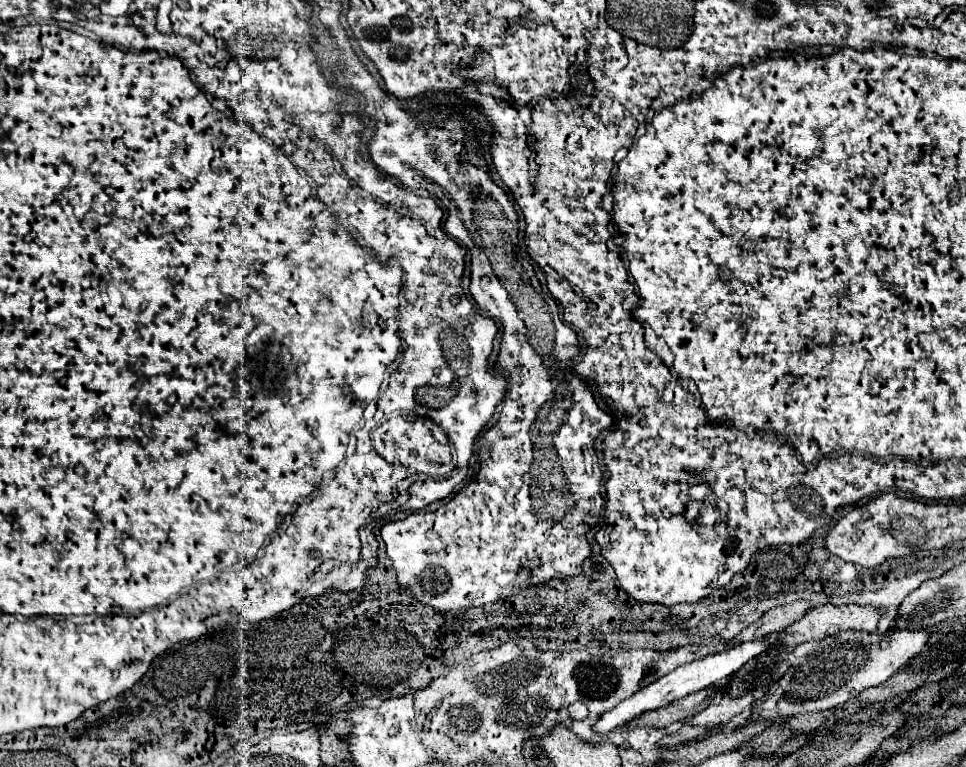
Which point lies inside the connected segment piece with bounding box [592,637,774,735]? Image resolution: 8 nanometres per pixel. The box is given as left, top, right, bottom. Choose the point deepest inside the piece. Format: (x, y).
(697, 675)

